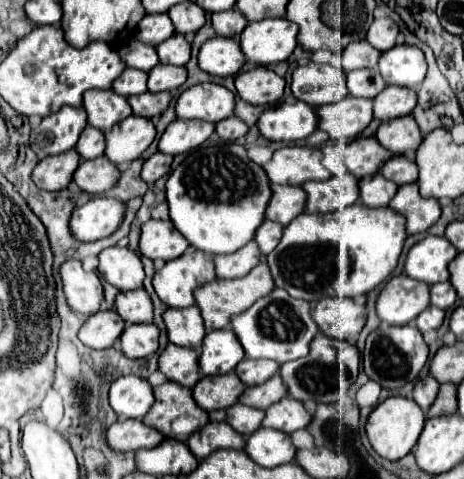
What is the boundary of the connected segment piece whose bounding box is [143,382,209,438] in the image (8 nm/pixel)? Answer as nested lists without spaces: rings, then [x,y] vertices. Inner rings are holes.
[[[165,382],[153,388],[153,392],[155,392],[155,404],[151,406],[151,412],[147,412],[143,422],[163,432],[165,438],[173,434],[171,422],[179,416],[195,416],[199,420],[199,426],[209,422],[207,412],[195,404],[189,388],[183,388],[175,382]]]

